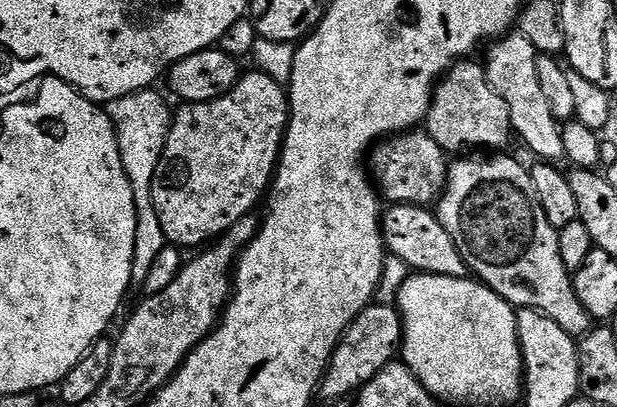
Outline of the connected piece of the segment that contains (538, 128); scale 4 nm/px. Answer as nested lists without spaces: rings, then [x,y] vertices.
[[[509,31],[503,37],[487,46],[488,54],[482,57],[482,64],[490,87],[506,99],[506,107],[510,107],[510,123],[513,134],[524,140],[530,152],[544,163],[560,163],[565,160],[560,134],[561,122],[554,119],[550,106],[538,83],[538,56],[534,43],[526,39],[519,31]]]

